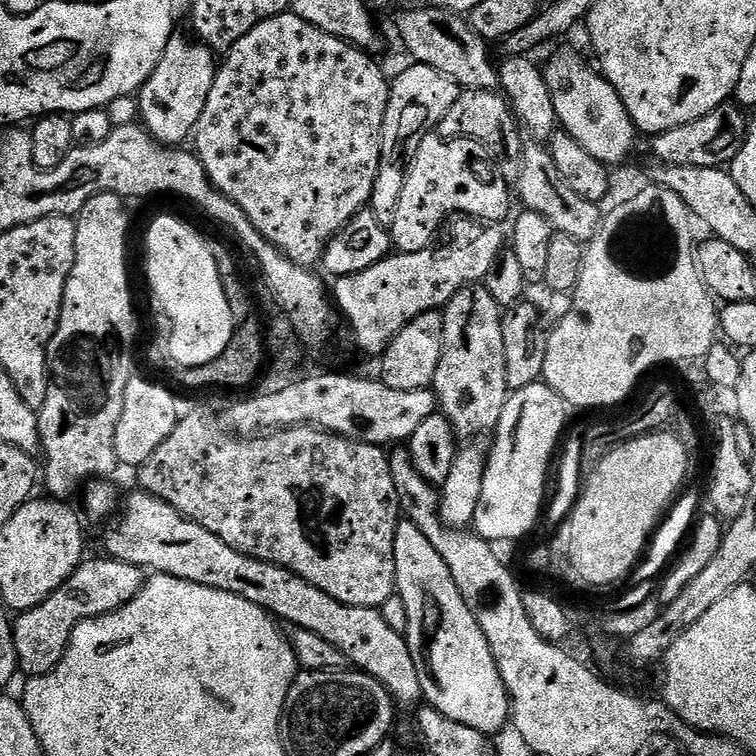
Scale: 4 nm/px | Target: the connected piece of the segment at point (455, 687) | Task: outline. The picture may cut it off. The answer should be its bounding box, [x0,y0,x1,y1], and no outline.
[394,518,510,734]

